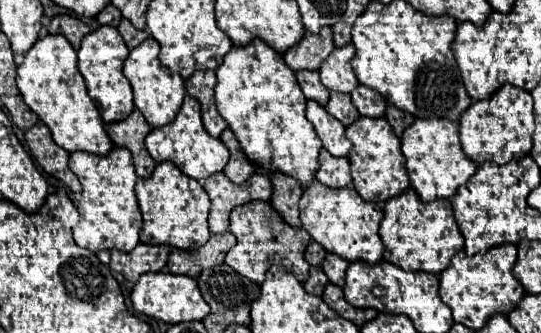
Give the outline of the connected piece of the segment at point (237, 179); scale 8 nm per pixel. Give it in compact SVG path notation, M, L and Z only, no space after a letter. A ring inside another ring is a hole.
M226 129L220 139L222 139L222 143L228 147L228 151L230 151L230 161L228 161L226 169L224 169L224 173L226 173L228 179L234 181L236 185L238 185L238 183L244 183L244 181L246 181L248 177L252 177L258 169L252 167L252 163L250 163L248 157L244 155L238 139L234 137L234 133L232 133L230 129Z

